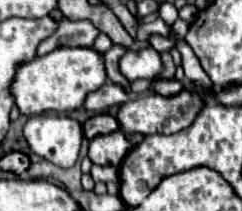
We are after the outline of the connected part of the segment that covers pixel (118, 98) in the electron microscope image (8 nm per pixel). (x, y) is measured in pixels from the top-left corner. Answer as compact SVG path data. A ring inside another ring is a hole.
M107 81L99 91L87 95L85 109L95 111L95 113L101 113L101 111L109 109L111 105L121 105L125 101L129 101L129 93L125 91L125 87Z

